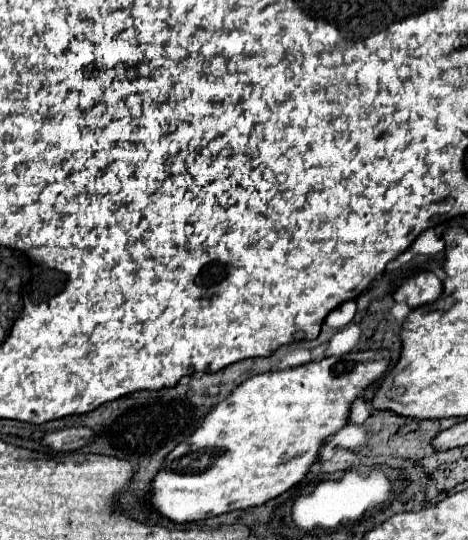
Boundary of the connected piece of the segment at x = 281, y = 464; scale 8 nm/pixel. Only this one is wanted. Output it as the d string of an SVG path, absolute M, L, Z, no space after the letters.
M355 351L339 359L327 357L247 379L225 401L211 407L203 423L165 457L149 487L149 507L173 523L191 523L275 499L305 477L317 461L323 441L345 427L351 403L385 373L387 365L387 351Z

